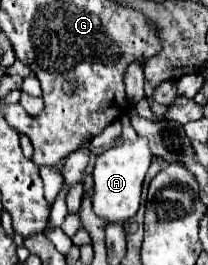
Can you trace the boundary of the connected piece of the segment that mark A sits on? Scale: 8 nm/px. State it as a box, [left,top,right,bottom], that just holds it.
[92,137,150,223]

